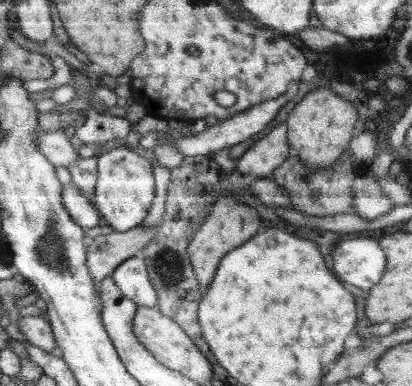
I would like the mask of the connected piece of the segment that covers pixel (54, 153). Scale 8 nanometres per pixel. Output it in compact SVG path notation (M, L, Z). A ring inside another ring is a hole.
M65 130L43 132L39 131L38 143L40 149L56 164L68 167L81 160L79 145L74 138L69 137Z

